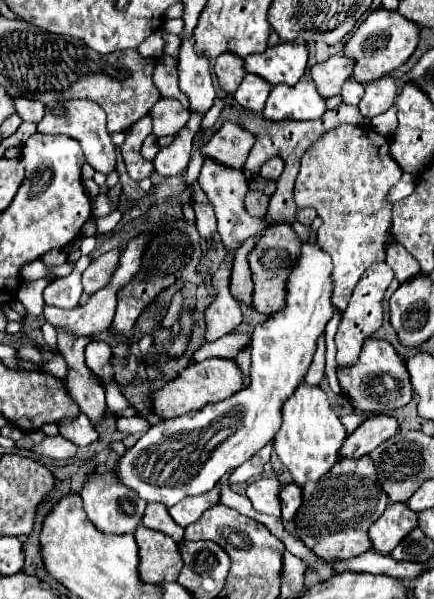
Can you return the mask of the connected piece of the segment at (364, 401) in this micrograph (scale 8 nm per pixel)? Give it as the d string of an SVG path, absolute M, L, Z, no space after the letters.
M367 338L363 342L359 360L355 364L351 364L347 368L337 366L337 380L341 384L343 394L351 400L351 406L357 412L365 412L365 414L381 414L381 412L401 408L401 406L409 404L409 400L413 396L409 372L407 372L403 360L397 356L395 348L387 340Z

